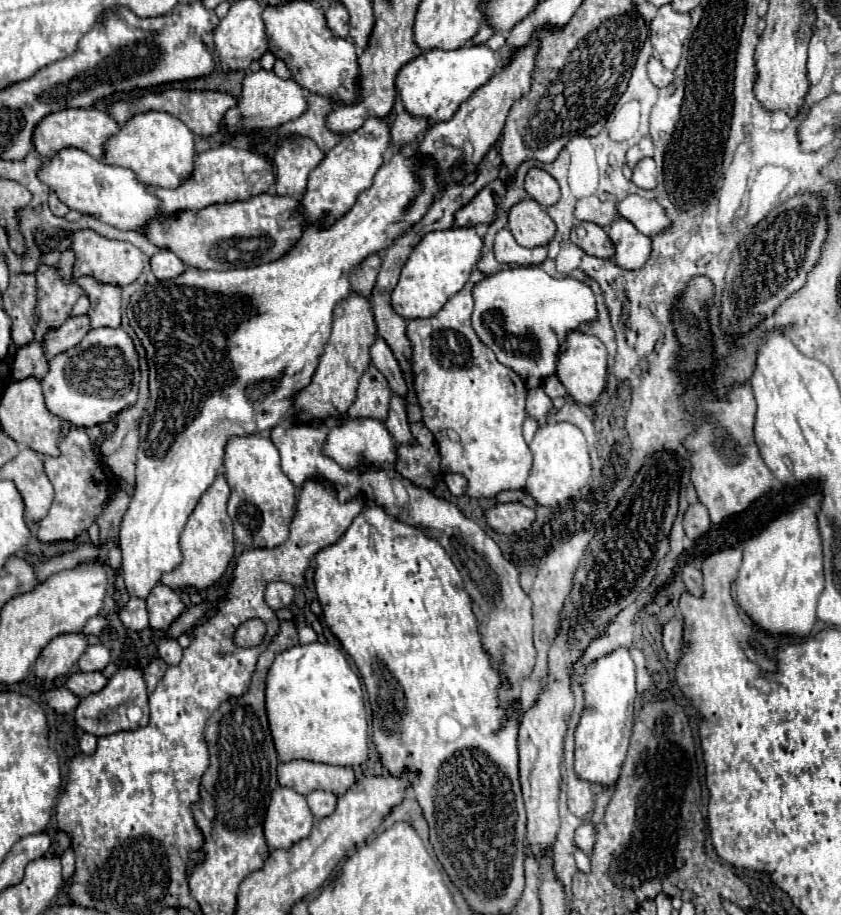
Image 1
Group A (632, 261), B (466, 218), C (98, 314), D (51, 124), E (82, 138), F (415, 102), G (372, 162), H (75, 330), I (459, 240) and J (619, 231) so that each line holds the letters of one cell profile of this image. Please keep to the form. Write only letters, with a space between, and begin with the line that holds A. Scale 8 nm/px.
A J
B
C
D E
F
G
H
I

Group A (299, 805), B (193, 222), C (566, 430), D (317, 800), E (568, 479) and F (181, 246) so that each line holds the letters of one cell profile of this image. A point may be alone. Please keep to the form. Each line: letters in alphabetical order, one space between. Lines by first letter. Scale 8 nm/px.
A
B F
C E
D

